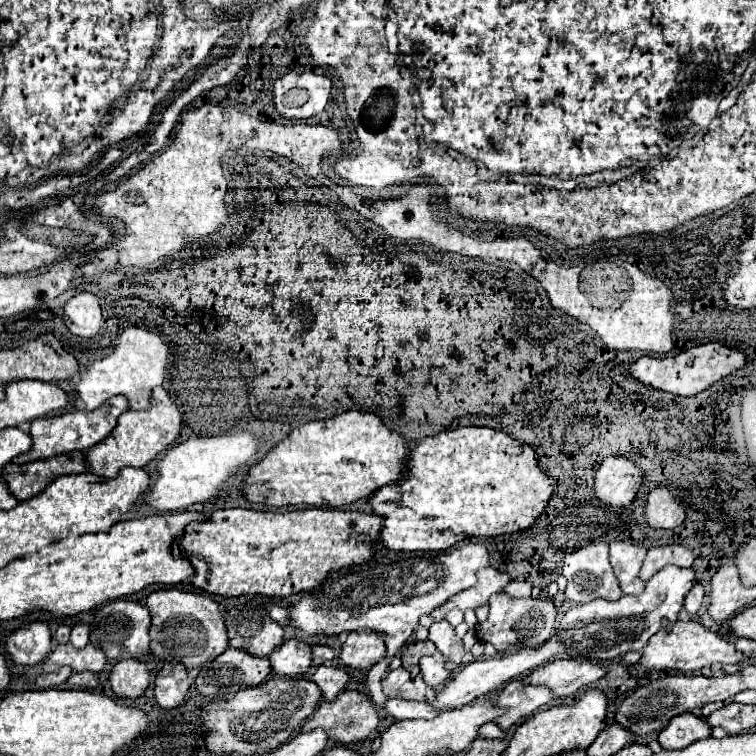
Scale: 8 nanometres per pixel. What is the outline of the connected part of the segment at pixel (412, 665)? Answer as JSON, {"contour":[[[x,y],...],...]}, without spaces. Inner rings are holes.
{"contour":[[[415,641],[403,649],[403,667],[411,673],[411,677],[419,675],[419,659],[423,655],[435,653],[435,643],[433,641]]]}

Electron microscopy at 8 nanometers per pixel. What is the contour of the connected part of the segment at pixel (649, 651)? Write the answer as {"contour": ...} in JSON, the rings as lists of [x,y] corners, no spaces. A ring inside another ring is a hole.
{"contour":[[[675,621],[671,629],[659,629],[641,651],[641,665],[647,669],[677,669],[683,673],[693,673],[703,667],[709,667],[713,663],[741,663],[747,657],[739,653],[733,645],[733,641],[719,637],[717,633],[709,631],[697,621]]]}

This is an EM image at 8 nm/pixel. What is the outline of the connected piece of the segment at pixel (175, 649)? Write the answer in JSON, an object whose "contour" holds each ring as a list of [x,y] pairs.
{"contour":[[[161,589],[153,591],[143,599],[143,605],[151,613],[151,647],[149,651],[171,663],[183,663],[187,669],[203,667],[207,661],[215,659],[223,649],[227,649],[227,631],[219,605],[205,593],[181,591],[181,589]]]}

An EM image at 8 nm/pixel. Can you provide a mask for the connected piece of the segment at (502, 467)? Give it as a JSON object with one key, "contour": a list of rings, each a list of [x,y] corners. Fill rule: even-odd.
{"contour":[[[459,427],[459,429],[453,429],[453,431],[439,433],[435,437],[427,437],[417,447],[413,447],[411,457],[409,457],[409,475],[405,477],[405,481],[381,487],[369,499],[369,503],[373,507],[373,513],[381,515],[385,519],[383,529],[381,529],[381,543],[387,549],[395,549],[395,551],[445,551],[445,549],[453,547],[455,543],[459,543],[459,541],[463,541],[467,537],[473,537],[473,535],[491,537],[491,535],[505,535],[505,533],[517,533],[517,531],[529,529],[539,519],[539,515],[543,513],[547,503],[551,501],[551,497],[555,493],[555,487],[557,487],[557,479],[549,477],[547,471],[541,467],[533,445],[521,443],[521,441],[513,439],[511,435],[507,435],[503,431],[497,431],[497,429],[489,429],[489,427]]]}

